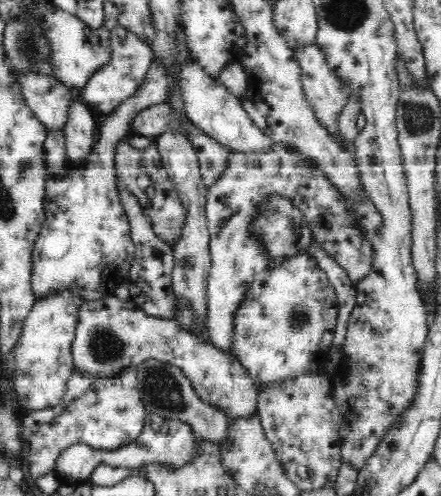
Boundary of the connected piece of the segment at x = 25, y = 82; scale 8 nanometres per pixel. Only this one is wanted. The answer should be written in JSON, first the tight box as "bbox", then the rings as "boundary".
{"bbox":[16,71,74,130],"boundary":[[[34,71],[18,72],[16,79],[24,101],[46,125],[47,130],[63,130],[67,108],[74,102],[69,87],[55,77]]]}

